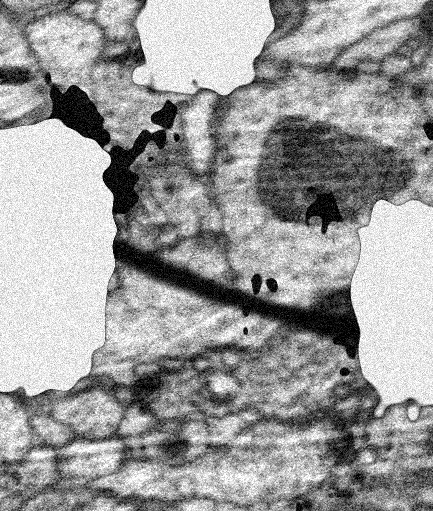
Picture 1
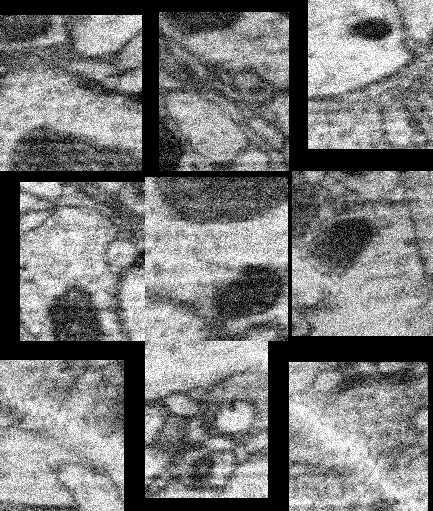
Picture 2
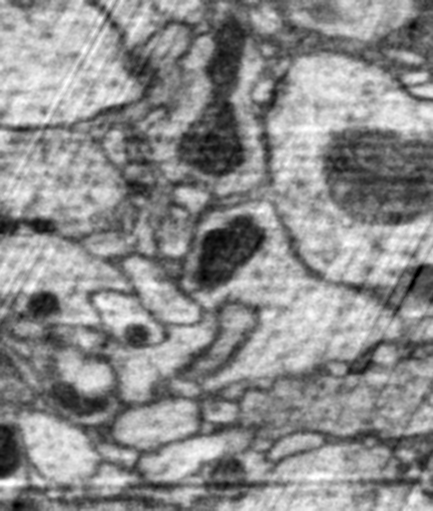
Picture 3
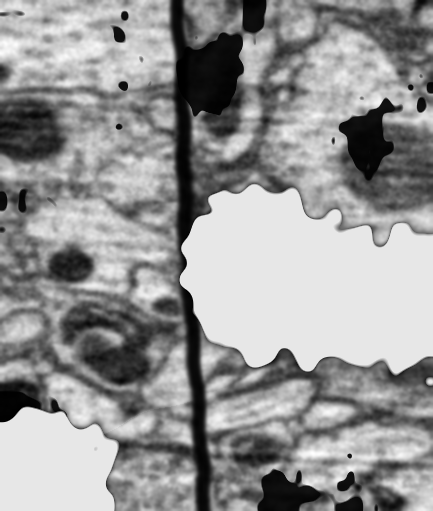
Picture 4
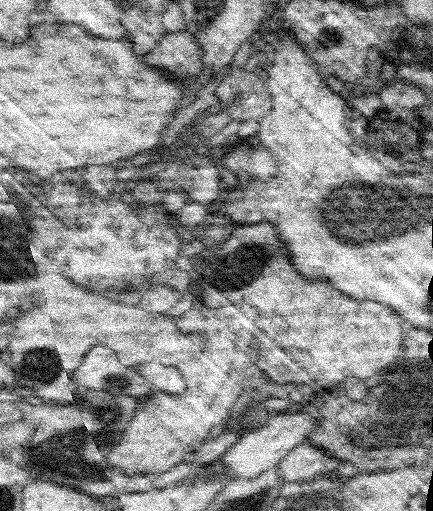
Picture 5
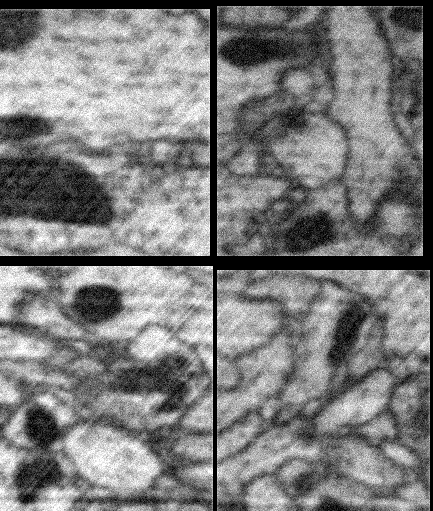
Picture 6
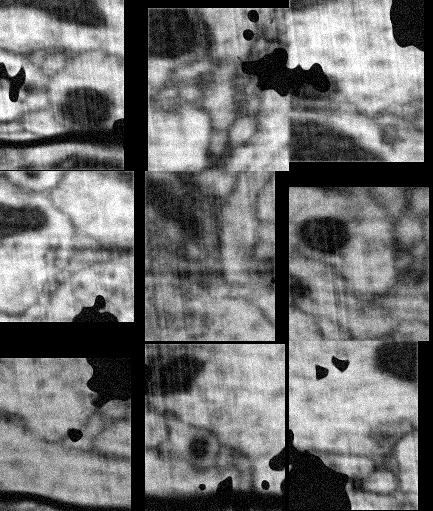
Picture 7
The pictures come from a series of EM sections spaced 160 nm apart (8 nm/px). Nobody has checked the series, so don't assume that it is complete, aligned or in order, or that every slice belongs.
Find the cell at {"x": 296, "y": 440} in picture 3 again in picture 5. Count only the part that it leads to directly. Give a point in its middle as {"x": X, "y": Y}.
{"x": 301, "y": 464}

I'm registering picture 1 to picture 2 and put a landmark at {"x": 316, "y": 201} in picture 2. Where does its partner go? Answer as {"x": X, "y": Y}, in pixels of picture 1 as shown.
{"x": 136, "y": 225}

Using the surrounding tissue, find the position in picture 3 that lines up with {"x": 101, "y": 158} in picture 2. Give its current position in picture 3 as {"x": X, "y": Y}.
{"x": 401, "y": 151}

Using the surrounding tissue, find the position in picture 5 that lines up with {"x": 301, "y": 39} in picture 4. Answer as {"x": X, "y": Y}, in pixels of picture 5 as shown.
{"x": 246, "y": 93}

